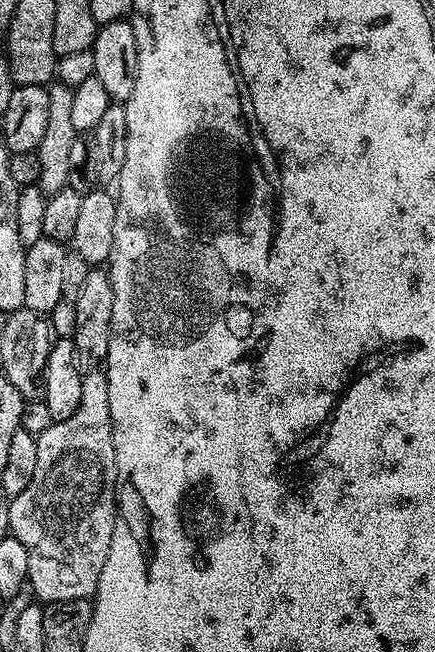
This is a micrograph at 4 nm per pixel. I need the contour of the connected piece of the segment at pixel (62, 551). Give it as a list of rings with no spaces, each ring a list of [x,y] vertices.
[[[88,370],[82,375],[82,402],[78,402],[78,410],[70,414],[70,418],[58,420],[52,423],[50,430],[42,430],[42,434],[36,437],[38,442],[38,463],[34,470],[34,478],[22,494],[11,497],[8,509],[10,510],[9,533],[26,546],[26,558],[30,558],[28,567],[28,583],[32,586],[35,599],[40,602],[55,602],[58,600],[87,600],[95,597],[98,586],[98,574],[102,574],[102,566],[106,566],[106,558],[110,554],[110,542],[116,525],[116,455],[114,454],[114,438],[112,437],[112,423],[110,422],[110,382],[108,373],[104,370]]]

